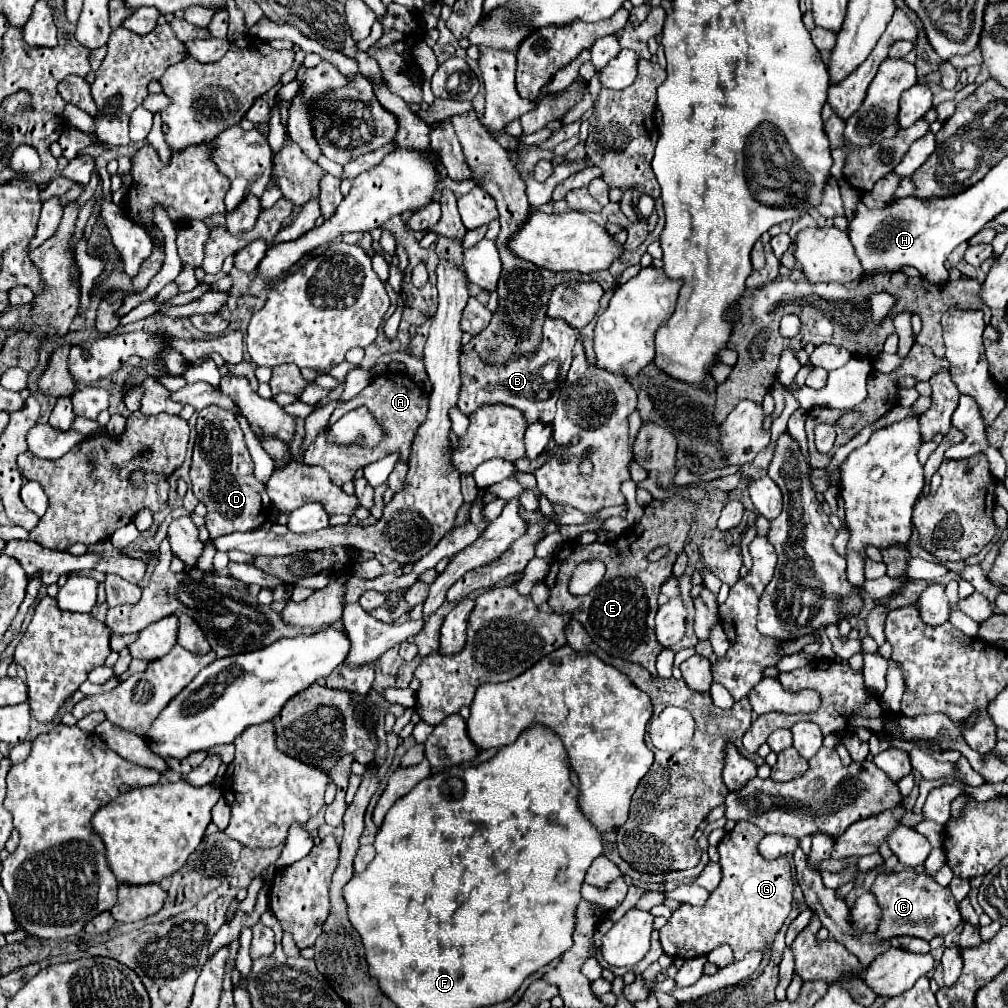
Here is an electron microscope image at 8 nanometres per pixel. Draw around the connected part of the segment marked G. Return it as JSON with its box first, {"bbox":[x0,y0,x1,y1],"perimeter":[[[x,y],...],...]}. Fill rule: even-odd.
{"bbox":[660,823,792,959],"perimeter":[[[736,823],[718,843],[722,881],[710,893],[706,905],[694,907],[682,903],[668,923],[660,929],[660,943],[666,955],[692,959],[698,955],[708,955],[720,945],[730,945],[736,959],[746,953],[772,943],[778,929],[792,909],[792,867],[788,857],[776,861],[766,861],[758,853],[758,843],[764,833],[750,823]]]}

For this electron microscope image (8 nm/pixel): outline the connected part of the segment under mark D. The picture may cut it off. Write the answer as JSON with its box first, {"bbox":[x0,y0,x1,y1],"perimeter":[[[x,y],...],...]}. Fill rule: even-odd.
{"bbox":[190,405,270,539],"perimeter":[[[216,405],[204,407],[198,413],[196,421],[196,445],[190,467],[190,485],[200,503],[206,505],[206,529],[210,537],[216,539],[220,535],[236,533],[236,531],[252,531],[262,527],[262,523],[270,515],[270,499],[266,487],[254,477],[254,463],[244,443],[242,429],[236,417]]]}

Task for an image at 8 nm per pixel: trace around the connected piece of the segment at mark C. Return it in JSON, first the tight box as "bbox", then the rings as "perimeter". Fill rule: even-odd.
{"bbox":[872,869,962,941],"perimeter":[[[900,869],[890,873],[880,873],[872,883],[872,895],[882,909],[882,919],[876,929],[876,937],[886,941],[892,937],[918,937],[924,941],[934,939],[936,935],[944,937],[952,929],[956,929],[962,921],[958,905],[950,895],[948,887],[938,885],[932,877],[920,875],[914,869]]]}

